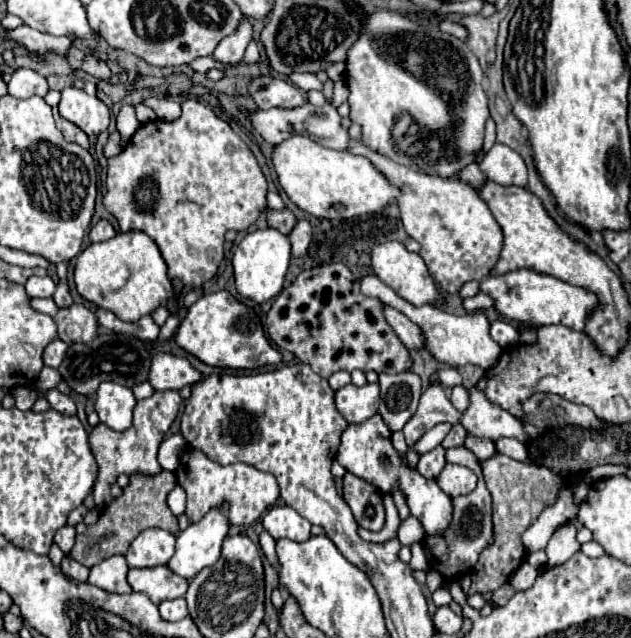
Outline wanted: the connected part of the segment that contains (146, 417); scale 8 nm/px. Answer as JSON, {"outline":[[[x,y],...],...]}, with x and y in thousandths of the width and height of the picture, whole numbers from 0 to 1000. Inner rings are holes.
{"outline":[[[263,611],[263,614],[244,614],[238,624],[219,627],[216,639],[212,639],[212,665],[197,674],[197,677],[184,677],[177,671],[171,671],[168,665],[155,665],[146,677],[143,677],[143,705],[155,724],[155,752],[149,759],[149,787],[152,793],[168,793],[177,784],[174,774],[174,759],[184,755],[187,743],[250,743],[257,734],[247,721],[250,712],[250,699],[263,680],[263,674],[273,668],[282,639],[285,639],[285,618],[282,611]]]}

